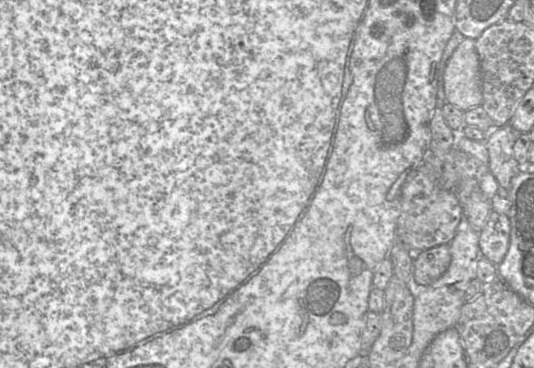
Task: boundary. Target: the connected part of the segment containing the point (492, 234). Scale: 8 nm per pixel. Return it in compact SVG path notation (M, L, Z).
M492 211L485 227L479 232L479 247L482 256L499 265L509 248L510 231L508 215Z

